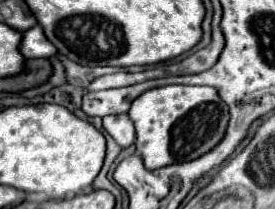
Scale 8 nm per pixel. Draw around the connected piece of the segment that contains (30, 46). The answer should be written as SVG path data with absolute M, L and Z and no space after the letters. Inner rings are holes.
M40 26L22 32L22 40L20 40L18 50L24 58L50 58L56 54L56 48L46 40Z

